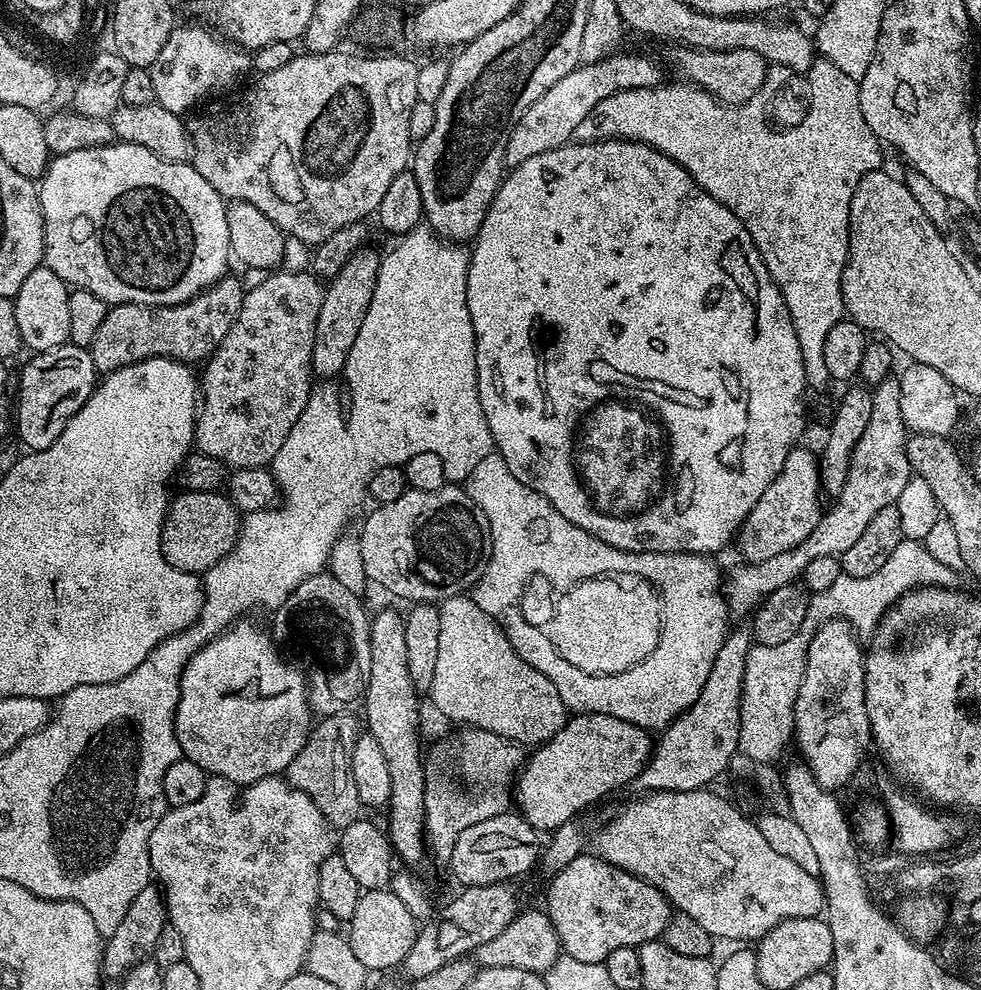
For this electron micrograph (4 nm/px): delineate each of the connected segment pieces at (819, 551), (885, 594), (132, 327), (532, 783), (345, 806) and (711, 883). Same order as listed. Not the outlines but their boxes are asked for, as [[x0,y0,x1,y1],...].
[[776,374,912,573],[787,538,961,646],[90,274,244,374],[514,712,654,834],[286,714,361,830],[598,788,825,942]]

